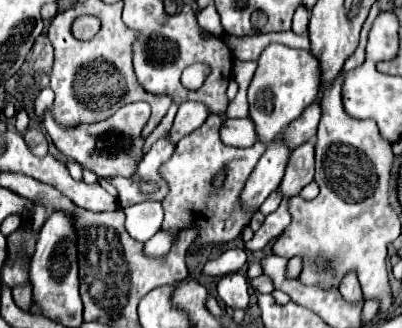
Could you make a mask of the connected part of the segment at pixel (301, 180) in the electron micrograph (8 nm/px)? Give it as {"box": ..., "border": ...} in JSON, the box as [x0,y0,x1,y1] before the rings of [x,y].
{"box":[277,142,315,198],"border":[[[307,142],[307,144],[303,144],[303,146],[299,146],[291,152],[285,176],[283,176],[283,180],[277,188],[277,192],[283,198],[297,196],[301,192],[301,188],[307,186],[313,180],[313,172],[315,172],[313,152],[315,152],[313,142]]]}

